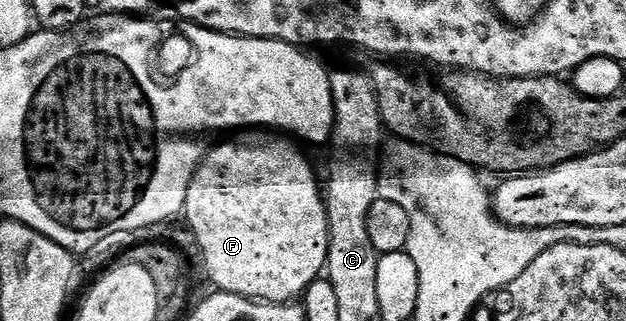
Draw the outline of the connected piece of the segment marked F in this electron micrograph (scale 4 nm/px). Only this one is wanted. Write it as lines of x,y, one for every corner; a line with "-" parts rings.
254,130
251,136
242,136
239,140
230,140
227,144
222,144
219,148
214,148
205,153
204,159
201,164
198,166
198,171
195,172
194,177
192,178
192,182
190,183
190,189
188,190
188,194
186,195
186,207
184,209
184,217
186,216
186,220
190,223
190,228
194,231
194,236
198,239
198,248
202,251
202,260
206,263
206,272
210,275
210,280
215,285
213,286
219,292
231,292
232,294
236,294
237,296
243,296
244,298
248,298
249,300
260,300
263,304
288,304
294,301
297,301
299,297
301,297
308,290
308,286
316,279
319,279
323,275
326,259
328,258
328,246
330,245
330,223
328,222
328,214
326,213
326,201
324,199
323,189
320,187
320,180
318,184
318,176
314,173
314,168
310,165
310,160
305,156
304,153
301,152
300,149
297,148
299,145
295,143
293,139
283,138
281,135
278,136
265,136
265,131
262,130

